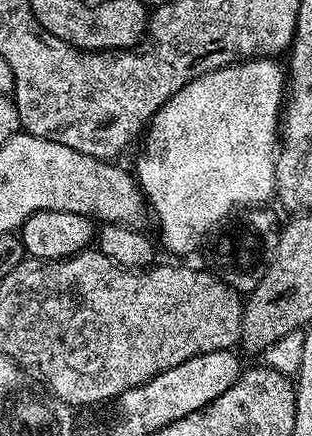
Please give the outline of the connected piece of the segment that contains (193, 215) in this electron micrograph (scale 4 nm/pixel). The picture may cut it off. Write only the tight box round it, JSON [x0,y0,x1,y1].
[133,56,285,253]

